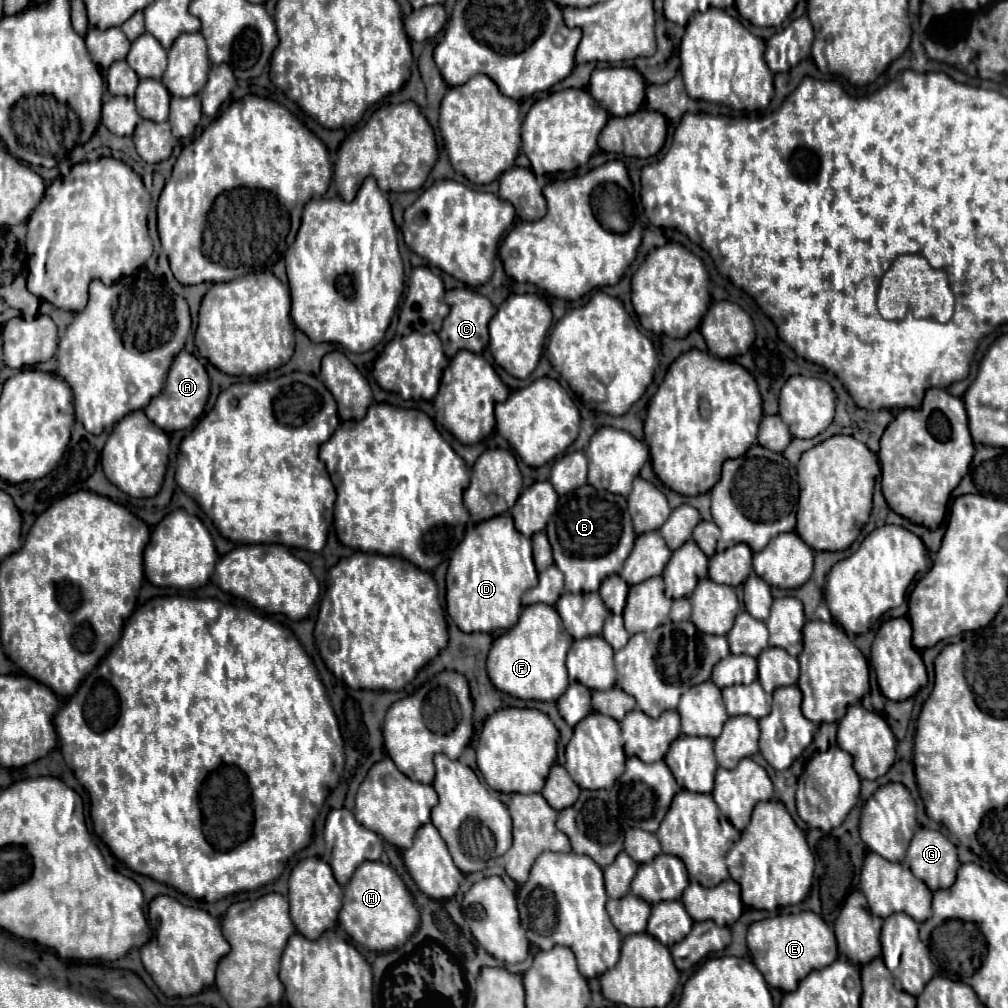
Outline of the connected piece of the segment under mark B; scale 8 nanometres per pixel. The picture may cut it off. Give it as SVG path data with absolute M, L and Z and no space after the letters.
M591 484L559 498L557 510L547 524L547 536L555 564L565 574L565 590L571 590L573 594L597 592L603 578L617 574L623 568L623 562L635 542L627 500L605 490L597 490Z

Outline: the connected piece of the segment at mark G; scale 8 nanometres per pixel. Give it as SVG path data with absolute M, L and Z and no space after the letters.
M919 828L905 858L911 872L923 880L933 892L949 888L959 868L955 844L939 830Z

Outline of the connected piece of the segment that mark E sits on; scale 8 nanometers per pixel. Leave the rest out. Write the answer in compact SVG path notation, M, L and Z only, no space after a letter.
M799 912L789 916L765 918L761 922L753 922L747 932L749 954L765 976L767 984L779 988L783 992L791 992L797 984L811 972L823 966L829 966L837 960L837 942L833 930L825 924L825 920L815 912Z

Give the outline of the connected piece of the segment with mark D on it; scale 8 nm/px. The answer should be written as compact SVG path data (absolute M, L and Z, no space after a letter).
M499 514L495 518L483 520L471 526L461 540L461 544L453 550L451 562L447 568L447 614L455 620L455 624L463 632L493 632L511 628L521 612L521 596L525 590L535 586L537 570L531 558L531 540L519 534L513 526L511 514Z

